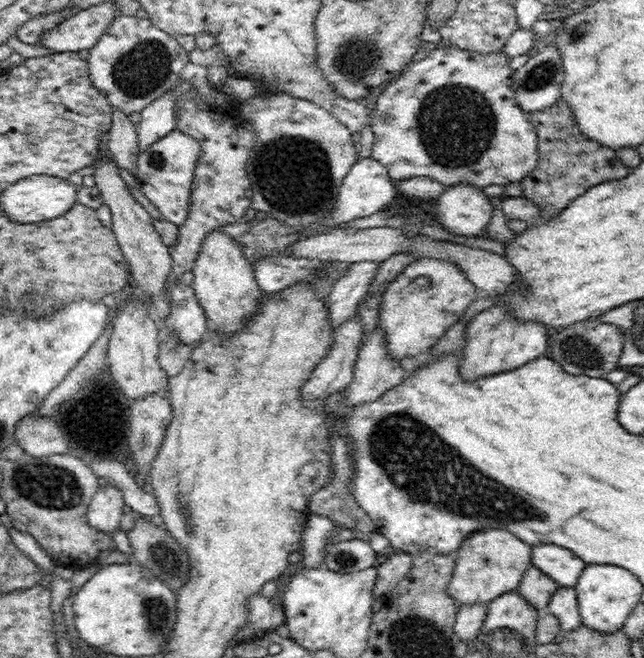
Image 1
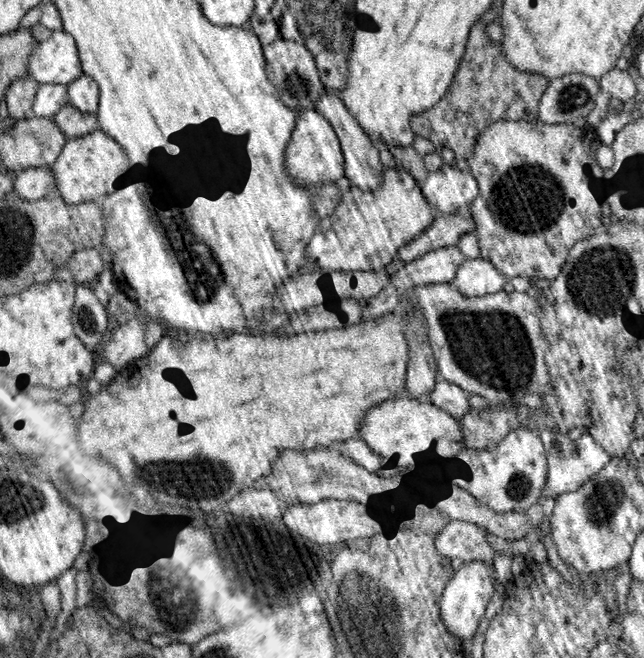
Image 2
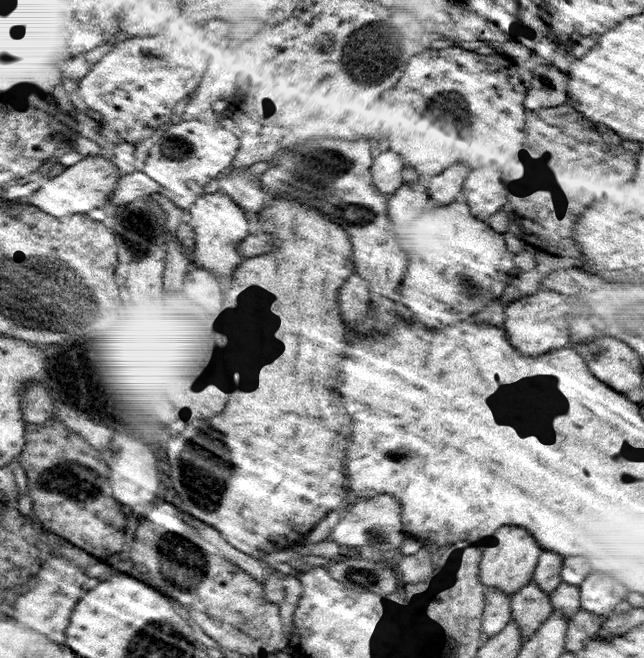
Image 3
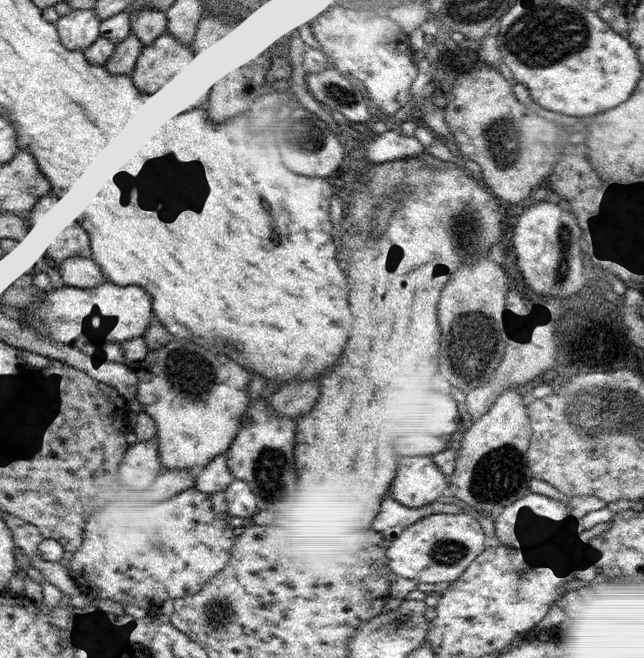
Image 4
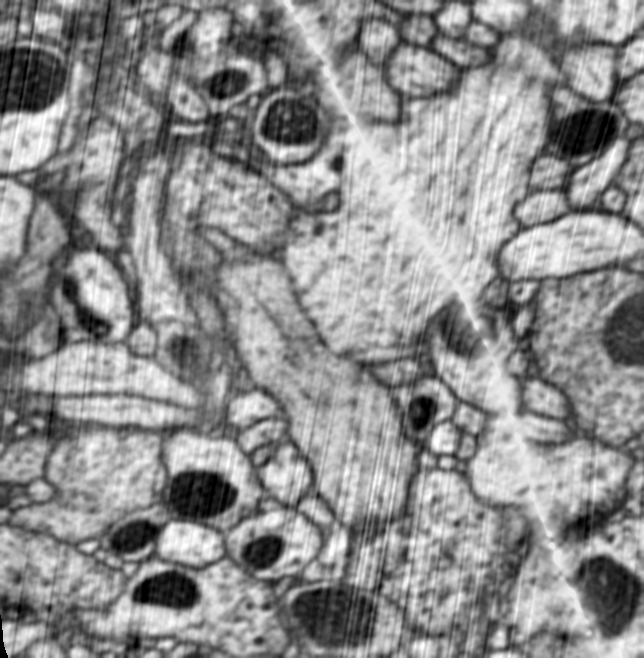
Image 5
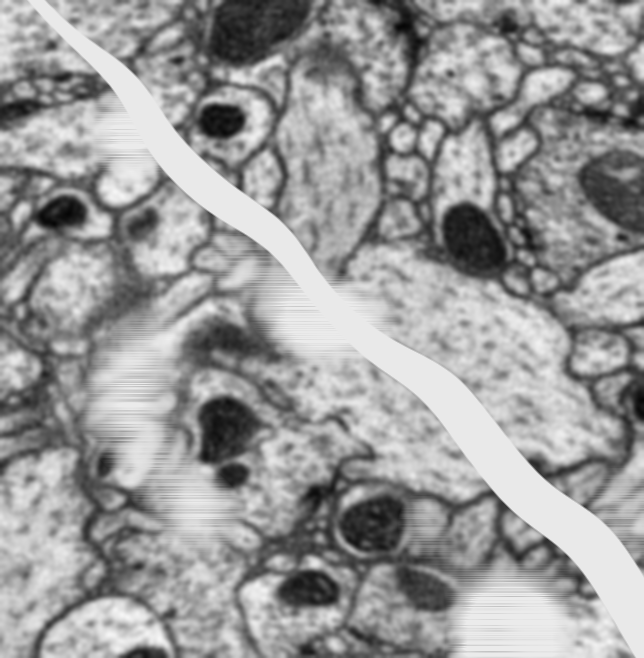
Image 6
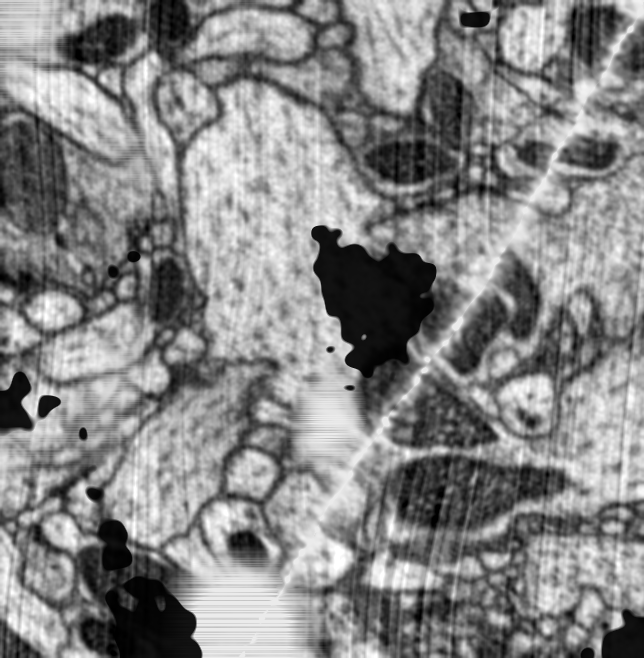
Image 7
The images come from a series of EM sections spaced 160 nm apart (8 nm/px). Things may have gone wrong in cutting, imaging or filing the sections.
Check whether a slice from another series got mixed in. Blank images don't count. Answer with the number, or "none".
none

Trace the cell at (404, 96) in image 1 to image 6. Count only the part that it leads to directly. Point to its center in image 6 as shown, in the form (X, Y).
(467, 67)

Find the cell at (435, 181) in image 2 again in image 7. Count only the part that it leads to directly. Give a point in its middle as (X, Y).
(52, 310)

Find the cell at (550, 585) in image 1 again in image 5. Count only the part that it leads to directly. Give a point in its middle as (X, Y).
(463, 54)

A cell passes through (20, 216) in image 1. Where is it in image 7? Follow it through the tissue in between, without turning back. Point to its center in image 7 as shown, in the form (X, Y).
(312, 559)

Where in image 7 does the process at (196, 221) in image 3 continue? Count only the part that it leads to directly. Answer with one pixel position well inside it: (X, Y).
(249, 472)

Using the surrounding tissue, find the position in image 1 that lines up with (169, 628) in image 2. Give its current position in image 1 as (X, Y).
(14, 489)

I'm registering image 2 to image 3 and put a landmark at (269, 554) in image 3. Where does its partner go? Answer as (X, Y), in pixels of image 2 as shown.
(110, 407)

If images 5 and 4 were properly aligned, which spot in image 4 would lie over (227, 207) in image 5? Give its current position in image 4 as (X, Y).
(375, 209)

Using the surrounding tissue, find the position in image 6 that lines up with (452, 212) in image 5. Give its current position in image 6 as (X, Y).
(510, 384)

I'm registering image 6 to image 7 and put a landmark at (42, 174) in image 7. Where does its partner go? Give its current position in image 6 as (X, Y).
(632, 208)

